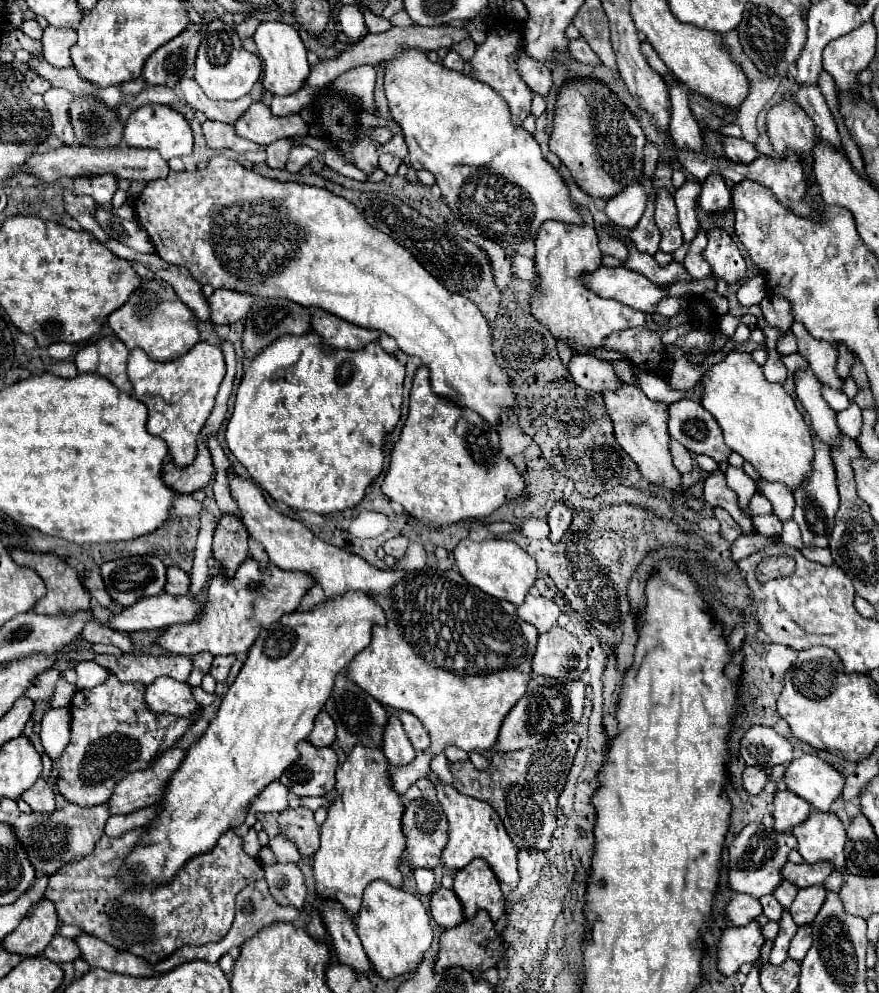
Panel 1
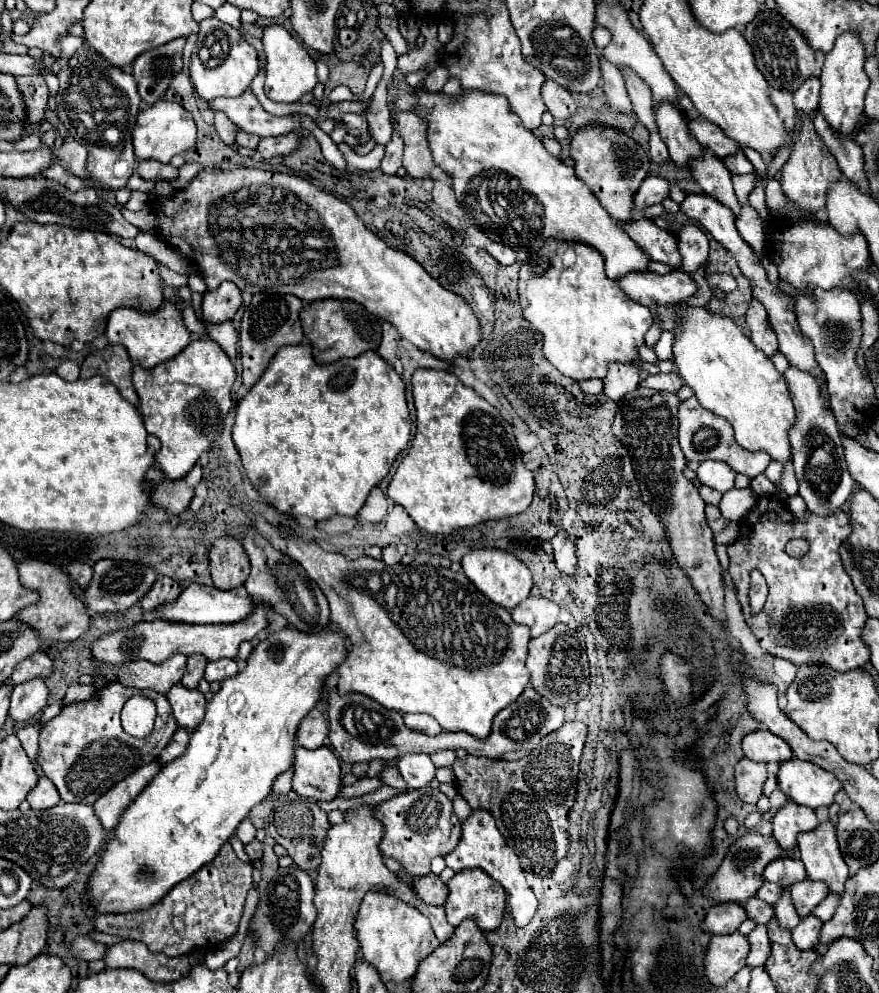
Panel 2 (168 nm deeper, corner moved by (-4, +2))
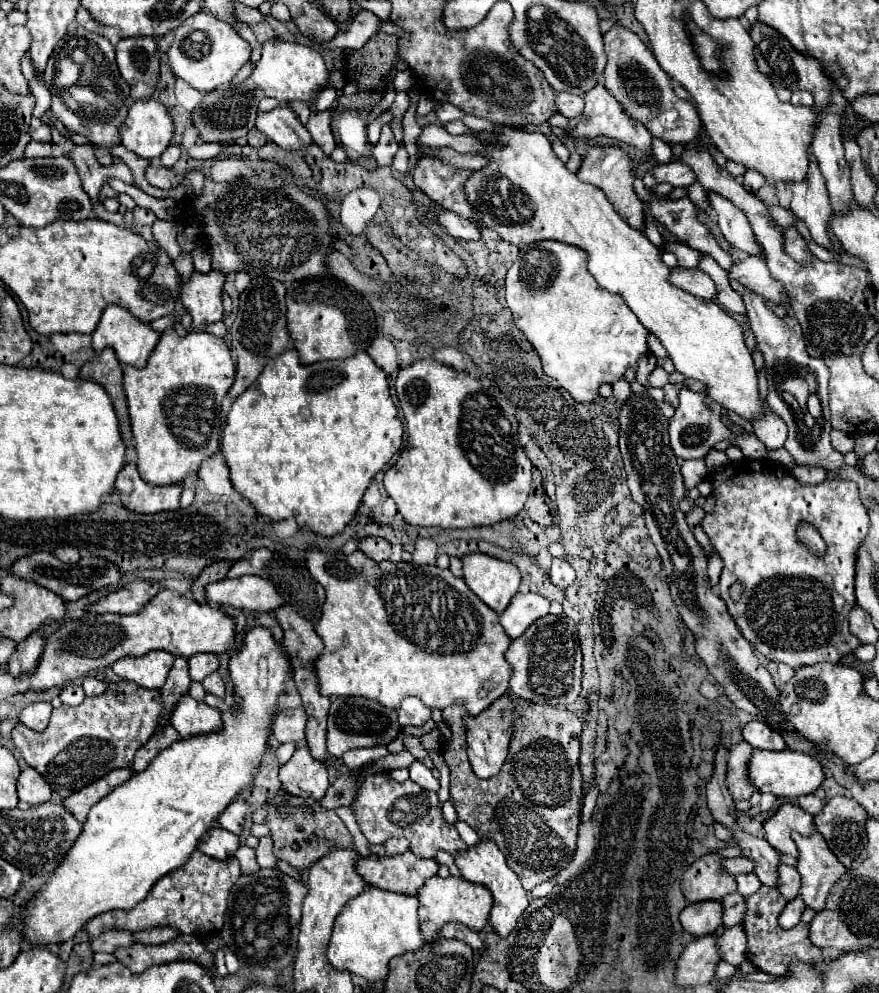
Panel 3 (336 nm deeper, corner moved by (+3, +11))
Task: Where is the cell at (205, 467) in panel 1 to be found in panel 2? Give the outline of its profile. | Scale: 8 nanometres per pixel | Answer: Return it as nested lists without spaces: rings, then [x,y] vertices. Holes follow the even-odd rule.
[[[195,465],[193,471],[189,471],[179,481],[171,481],[157,467],[151,467],[147,471],[145,479],[149,479],[153,483],[153,487],[151,487],[151,505],[163,507],[163,511],[167,511],[171,515],[179,515],[179,513],[187,511],[187,507],[193,499],[195,485],[203,479],[203,467]]]

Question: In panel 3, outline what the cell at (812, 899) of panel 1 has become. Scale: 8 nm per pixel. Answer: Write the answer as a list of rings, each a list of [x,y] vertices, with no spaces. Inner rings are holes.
[[[780,864],[780,870],[778,870],[778,892],[790,902],[792,898],[796,898],[800,894],[800,888],[802,888],[802,878],[798,874],[798,870],[794,866],[786,866],[786,864]]]

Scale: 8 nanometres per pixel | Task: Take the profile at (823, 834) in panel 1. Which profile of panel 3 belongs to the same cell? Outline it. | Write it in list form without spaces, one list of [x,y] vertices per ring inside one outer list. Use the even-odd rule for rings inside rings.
[[[814,830],[810,836],[792,832],[792,840],[796,842],[798,854],[800,854],[798,864],[796,864],[802,876],[800,896],[804,898],[808,908],[814,908],[820,912],[824,910],[830,888],[846,872],[846,868],[830,852],[820,832]]]

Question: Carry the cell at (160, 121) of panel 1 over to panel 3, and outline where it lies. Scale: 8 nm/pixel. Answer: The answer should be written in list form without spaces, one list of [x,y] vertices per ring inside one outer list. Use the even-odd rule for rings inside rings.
[[[138,100],[132,104],[120,130],[122,146],[142,158],[158,158],[174,136],[170,110],[158,100]]]

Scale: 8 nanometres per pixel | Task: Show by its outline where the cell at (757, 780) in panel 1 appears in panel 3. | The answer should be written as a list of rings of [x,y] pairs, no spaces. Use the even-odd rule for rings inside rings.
[[[738,742],[730,748],[728,754],[728,790],[734,800],[748,800],[754,792],[752,780],[748,776],[748,762],[754,748],[748,746],[748,742]]]

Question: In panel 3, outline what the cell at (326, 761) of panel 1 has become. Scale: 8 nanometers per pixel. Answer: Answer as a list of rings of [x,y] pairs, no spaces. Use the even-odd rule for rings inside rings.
[[[300,746],[280,768],[280,782],[286,792],[306,792],[308,796],[322,800],[328,788],[328,770],[322,760],[312,758],[308,746]]]

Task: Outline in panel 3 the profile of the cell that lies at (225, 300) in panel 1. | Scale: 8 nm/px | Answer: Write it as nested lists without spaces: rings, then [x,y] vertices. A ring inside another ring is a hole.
[[[192,272],[188,282],[182,286],[182,304],[192,316],[192,326],[196,332],[204,330],[206,324],[218,322],[224,316],[222,308],[222,286],[224,274],[222,272],[208,272],[198,274]]]

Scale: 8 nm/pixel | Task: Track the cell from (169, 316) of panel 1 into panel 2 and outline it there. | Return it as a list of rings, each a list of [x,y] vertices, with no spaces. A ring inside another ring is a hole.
[[[169,301],[163,303],[163,307],[155,313],[141,313],[137,309],[127,309],[127,307],[115,309],[109,315],[105,335],[111,345],[121,343],[127,349],[133,363],[147,369],[153,369],[155,365],[175,357],[179,351],[183,351],[183,347],[187,347],[187,343],[191,343],[191,333],[187,331],[181,313]]]

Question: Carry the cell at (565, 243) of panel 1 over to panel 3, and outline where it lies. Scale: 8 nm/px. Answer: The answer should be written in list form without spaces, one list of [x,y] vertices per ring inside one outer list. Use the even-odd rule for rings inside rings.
[[[540,240],[526,250],[520,250],[516,262],[506,274],[506,302],[512,310],[516,326],[524,332],[528,342],[536,348],[544,372],[560,382],[578,402],[592,402],[598,398],[598,386],[624,376],[628,366],[636,368],[642,354],[648,354],[648,330],[638,316],[628,308],[620,294],[604,290],[588,272],[588,254],[572,244],[556,240]]]

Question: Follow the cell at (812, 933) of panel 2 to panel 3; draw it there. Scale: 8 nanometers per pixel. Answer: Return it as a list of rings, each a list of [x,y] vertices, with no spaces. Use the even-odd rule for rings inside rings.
[[[798,896],[798,898],[794,898],[792,902],[788,902],[786,904],[786,908],[784,908],[784,912],[780,914],[780,918],[778,918],[778,924],[782,926],[782,928],[786,928],[786,930],[790,930],[790,928],[794,928],[798,922],[800,922],[800,918],[802,918],[802,912],[806,910],[806,904],[804,904],[804,900]]]

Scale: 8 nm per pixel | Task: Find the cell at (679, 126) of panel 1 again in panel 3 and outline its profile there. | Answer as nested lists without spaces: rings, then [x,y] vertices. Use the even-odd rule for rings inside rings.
[[[708,192],[708,200],[710,200],[710,206],[714,208],[716,212],[716,218],[718,218],[718,226],[720,226],[720,232],[724,234],[724,238],[744,250],[746,254],[760,254],[764,256],[762,248],[754,242],[754,232],[750,228],[750,222],[748,218],[742,214],[742,210],[738,206],[734,206],[728,198],[720,196],[718,192]]]

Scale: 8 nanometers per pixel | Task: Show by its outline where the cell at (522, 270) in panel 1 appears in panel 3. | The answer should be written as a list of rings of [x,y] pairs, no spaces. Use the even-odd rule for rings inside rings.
[[[448,210],[440,212],[436,216],[436,222],[440,226],[444,226],[446,232],[450,236],[454,236],[454,238],[462,238],[462,240],[482,240],[482,232],[480,232],[480,228],[472,220],[462,218],[462,216],[456,216],[456,214],[448,212]]]

